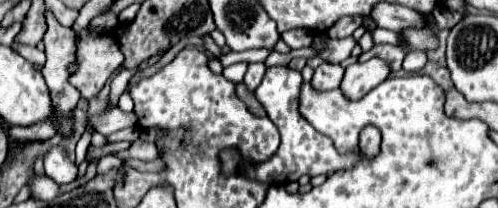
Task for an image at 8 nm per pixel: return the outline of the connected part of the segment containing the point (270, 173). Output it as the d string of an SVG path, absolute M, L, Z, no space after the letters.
M277 65L277 67L269 67L265 71L265 77L261 81L261 85L257 87L255 95L261 101L261 105L267 111L267 117L275 123L275 127L281 133L281 145L277 149L277 153L259 165L253 165L247 169L251 179L269 183L269 185L285 185L289 181L297 181L301 175L325 175L325 173L333 173L339 169L351 169L361 155L366 158L373 158L379 153L379 145L381 145L381 131L377 127L365 127L359 135L359 152L349 152L347 155L337 155L335 147L331 145L331 139L325 137L323 133L319 133L315 127L311 127L303 115L299 113L299 93L301 93L301 85L303 85L303 77L299 71L287 67L287 65Z

